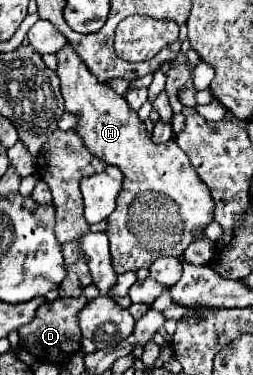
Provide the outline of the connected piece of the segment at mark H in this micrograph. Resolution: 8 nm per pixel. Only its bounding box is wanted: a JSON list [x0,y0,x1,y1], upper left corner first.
[57,45,213,275]

